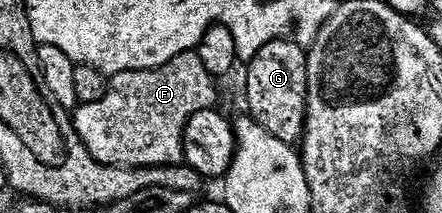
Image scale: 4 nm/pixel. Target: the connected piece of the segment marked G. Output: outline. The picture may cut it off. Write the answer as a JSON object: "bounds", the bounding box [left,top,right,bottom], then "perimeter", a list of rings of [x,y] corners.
{"bounds":[246,38,308,144],"perimeter":[[[276,38],[264,44],[256,57],[249,59],[250,67],[246,70],[246,102],[250,105],[249,117],[260,123],[276,140],[291,144],[301,143],[302,132],[306,128],[306,101],[308,100],[308,54],[303,47],[291,42],[288,38]]]}

